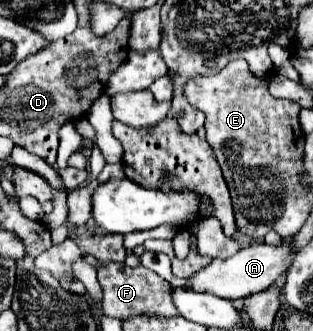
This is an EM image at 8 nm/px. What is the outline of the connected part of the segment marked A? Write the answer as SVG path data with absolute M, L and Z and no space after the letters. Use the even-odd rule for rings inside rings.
M264 242L250 244L248 248L242 248L238 254L234 254L226 260L214 258L208 266L204 266L202 270L198 270L196 274L192 274L188 278L186 288L196 290L196 292L214 294L214 296L220 296L226 300L240 300L254 292L266 290L290 268L290 264L292 264L292 250L288 248L288 244L282 244L282 246L270 246Z

